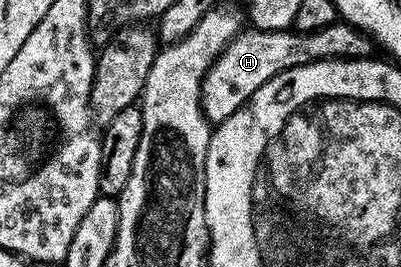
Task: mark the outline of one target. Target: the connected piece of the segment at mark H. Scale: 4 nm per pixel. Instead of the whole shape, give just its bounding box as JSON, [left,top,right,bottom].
[200,19,373,123]

